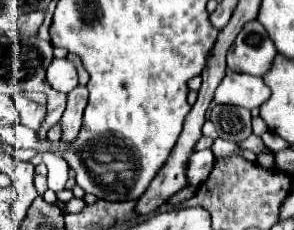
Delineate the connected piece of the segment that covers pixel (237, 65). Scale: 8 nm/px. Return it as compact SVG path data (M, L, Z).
M252 20L238 32L232 50L228 50L228 70L264 76L268 66L272 66L274 56L276 46L268 32L258 20Z

